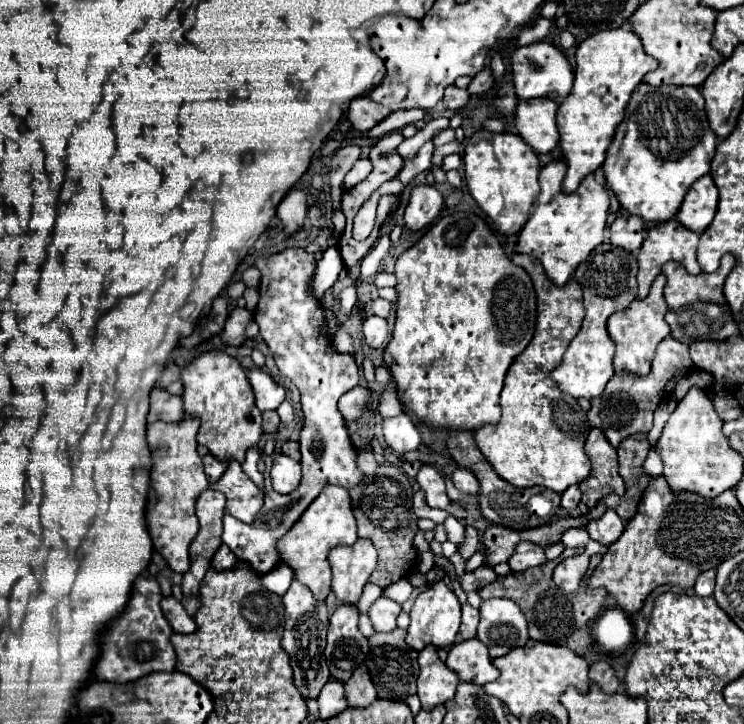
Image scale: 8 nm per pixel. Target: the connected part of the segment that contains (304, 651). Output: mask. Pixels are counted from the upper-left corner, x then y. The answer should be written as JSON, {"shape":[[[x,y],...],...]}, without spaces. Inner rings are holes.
{"shape":[[[296,578],[282,597],[284,601],[284,613],[286,613],[286,627],[282,637],[282,647],[288,651],[292,669],[294,669],[294,683],[302,697],[318,697],[322,685],[330,681],[330,669],[326,667],[324,659],[324,647],[326,647],[326,631],[328,631],[328,611],[326,601],[318,601],[314,593],[301,584]]]}

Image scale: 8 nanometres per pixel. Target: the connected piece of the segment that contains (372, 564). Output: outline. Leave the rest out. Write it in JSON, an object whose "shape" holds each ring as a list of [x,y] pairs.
{"shape":[[[358,539],[350,547],[334,547],[328,555],[332,567],[332,591],[342,603],[356,603],[362,587],[376,569],[376,549],[370,539]]]}

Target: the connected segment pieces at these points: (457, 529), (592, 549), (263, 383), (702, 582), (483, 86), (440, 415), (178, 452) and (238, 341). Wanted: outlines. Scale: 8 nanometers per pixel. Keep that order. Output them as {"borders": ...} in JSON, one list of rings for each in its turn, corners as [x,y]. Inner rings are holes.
{"borders":[[[[448,517],[448,519],[444,521],[444,527],[446,527],[446,533],[448,533],[448,539],[460,547],[460,545],[464,543],[464,537],[466,537],[466,535],[464,535],[464,525],[458,523],[458,519]]],[[[578,527],[578,529],[568,529],[568,531],[562,535],[562,543],[564,543],[564,547],[567,548],[584,547],[588,555],[592,555],[592,553],[604,553],[604,551],[606,551],[600,543],[592,541],[592,539],[588,537],[586,529],[582,529],[582,527]]],[[[260,369],[248,371],[248,379],[250,379],[254,395],[256,395],[256,407],[260,411],[268,411],[268,409],[278,409],[280,407],[280,403],[286,397],[282,385],[274,383],[268,375],[262,375]]],[[[714,569],[698,575],[696,585],[694,585],[694,591],[696,591],[698,597],[710,597],[714,593],[714,577],[716,577]]],[[[486,67],[486,69],[482,69],[482,73],[478,73],[478,75],[470,81],[468,93],[470,93],[470,95],[486,95],[492,87],[494,87],[494,79],[492,79],[490,69]]],[[[452,213],[452,215],[444,215],[440,217],[424,235],[422,239],[412,245],[410,249],[406,249],[398,261],[396,261],[396,271],[394,271],[398,283],[396,283],[396,291],[398,291],[398,301],[396,301],[396,323],[394,323],[394,335],[392,341],[388,343],[386,351],[384,351],[384,363],[390,367],[396,383],[398,383],[398,395],[404,401],[404,405],[414,411],[418,415],[420,421],[424,421],[426,425],[432,427],[444,427],[444,429],[478,429],[486,423],[496,423],[500,419],[500,391],[502,391],[502,381],[504,375],[510,367],[510,363],[514,361],[514,357],[518,357],[524,347],[530,343],[532,335],[534,335],[534,323],[536,323],[536,295],[534,295],[534,287],[530,281],[530,275],[520,267],[514,265],[502,245],[498,243],[498,239],[494,237],[494,233],[490,231],[490,227],[484,223],[482,217],[474,215],[474,213]]],[[[184,417],[178,423],[156,421],[148,425],[148,437],[146,437],[152,451],[152,461],[154,461],[154,467],[150,473],[152,487],[148,497],[146,521],[154,541],[154,549],[178,573],[186,573],[190,565],[188,547],[200,529],[198,517],[196,517],[196,499],[200,493],[204,493],[210,487],[204,473],[202,457],[196,451],[198,427],[200,427],[198,417]],[[152,495],[154,495],[154,503],[152,503]]],[[[234,309],[228,319],[226,327],[222,331],[222,341],[228,345],[242,345],[246,341],[246,327],[252,321],[252,313],[248,309]]]]}

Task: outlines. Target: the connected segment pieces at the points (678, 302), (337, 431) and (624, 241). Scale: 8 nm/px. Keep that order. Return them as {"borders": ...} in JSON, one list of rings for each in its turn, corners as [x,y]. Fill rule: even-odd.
{"borders":[[[[670,261],[670,263],[666,263],[666,265],[662,267],[662,273],[664,273],[666,279],[668,279],[666,289],[664,289],[664,299],[666,299],[666,303],[668,303],[668,299],[670,299],[670,303],[668,303],[670,311],[666,313],[666,323],[670,325],[672,335],[674,335],[677,340],[687,344],[694,341],[692,337],[689,337],[693,335],[694,331],[696,339],[703,339],[705,335],[709,333],[709,325],[699,316],[693,314],[692,320],[694,324],[689,322],[687,326],[684,327],[684,325],[680,325],[680,321],[678,321],[678,311],[680,311],[680,307],[690,305],[690,303],[696,303],[696,301],[708,301],[708,303],[724,305],[724,303],[726,303],[726,301],[724,301],[724,291],[722,291],[722,289],[724,289],[724,277],[722,277],[720,273],[700,273],[700,275],[690,275],[690,273],[686,271],[686,267],[684,267],[682,263],[678,263],[678,261]]],[[[290,247],[284,249],[280,253],[274,253],[270,257],[258,257],[254,261],[254,265],[260,269],[262,273],[262,281],[260,281],[260,303],[254,311],[254,321],[260,327],[260,335],[266,341],[268,349],[274,355],[276,367],[280,369],[280,373],[284,373],[300,391],[302,397],[302,413],[304,413],[304,427],[300,431],[300,453],[302,453],[302,481],[300,487],[288,495],[276,495],[276,491],[268,491],[266,493],[266,503],[262,507],[262,513],[258,515],[258,521],[254,521],[252,525],[242,523],[240,519],[232,517],[232,515],[224,515],[224,533],[222,533],[222,541],[234,551],[234,555],[248,563],[252,569],[256,569],[258,573],[268,573],[272,571],[278,563],[280,563],[280,555],[278,555],[278,539],[282,535],[286,535],[286,531],[298,521],[298,517],[306,511],[306,507],[320,495],[320,491],[334,483],[334,485],[342,485],[346,489],[352,489],[356,485],[360,485],[364,481],[364,473],[358,469],[356,457],[358,451],[354,449],[350,435],[348,435],[348,427],[346,421],[342,417],[342,413],[338,411],[338,399],[350,391],[354,385],[358,385],[360,381],[360,369],[354,361],[352,355],[344,355],[338,353],[332,347],[332,339],[328,337],[328,327],[326,327],[326,319],[324,319],[324,307],[322,303],[314,297],[314,293],[310,291],[312,279],[314,279],[314,271],[316,271],[316,259],[314,255],[306,253],[302,247]]],[[[618,215],[616,221],[610,225],[610,243],[614,247],[622,247],[626,251],[638,251],[644,241],[644,221],[640,217],[622,217]]]]}

